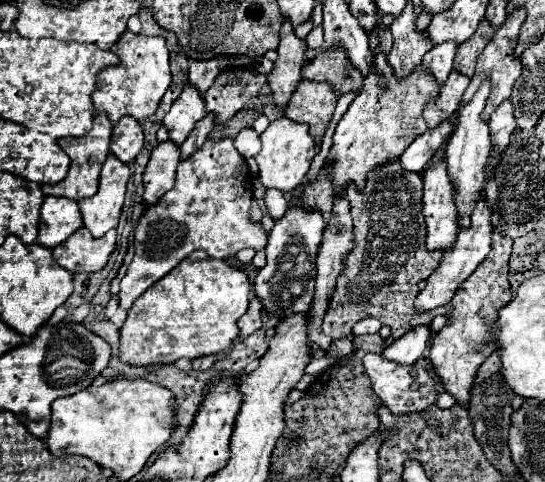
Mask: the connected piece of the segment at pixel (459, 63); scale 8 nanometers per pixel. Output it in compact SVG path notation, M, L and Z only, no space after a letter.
M483 19L479 23L475 35L469 41L465 41L465 43L461 43L457 47L453 69L463 73L463 75L467 75L467 77L473 77L475 65L477 65L477 57L485 49L485 45L491 41L491 37L493 37L493 27Z

